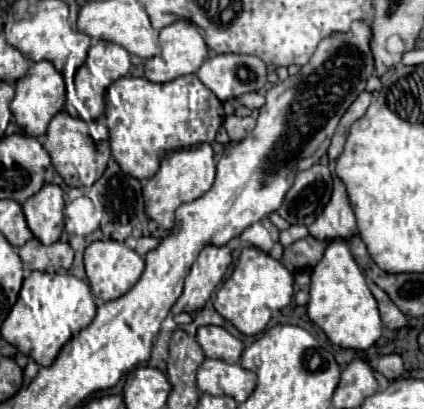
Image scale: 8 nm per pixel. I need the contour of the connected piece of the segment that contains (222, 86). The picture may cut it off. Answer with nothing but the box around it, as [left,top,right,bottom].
[197,54,267,102]

